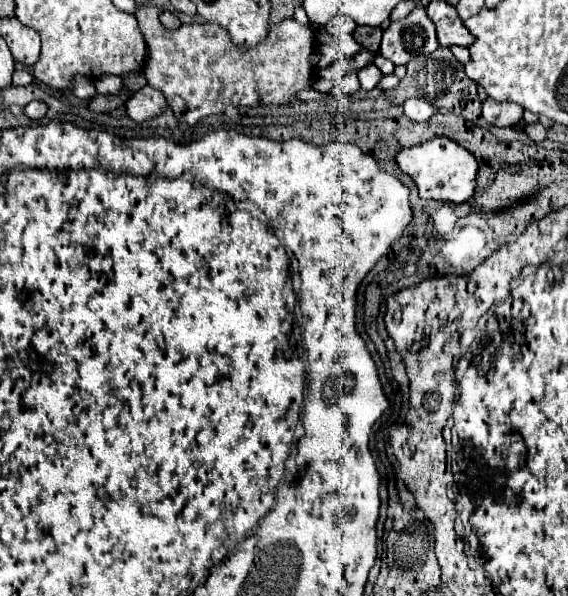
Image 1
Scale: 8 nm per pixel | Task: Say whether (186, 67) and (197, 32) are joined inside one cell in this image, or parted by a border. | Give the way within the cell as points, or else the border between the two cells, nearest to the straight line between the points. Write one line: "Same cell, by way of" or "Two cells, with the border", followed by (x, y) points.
Same cell, by way of (191, 50)

